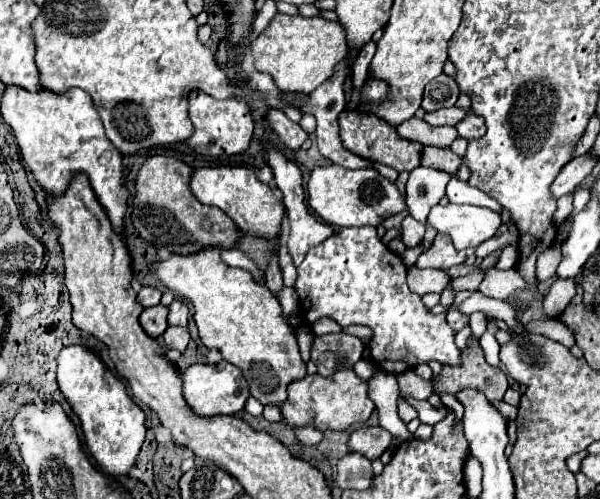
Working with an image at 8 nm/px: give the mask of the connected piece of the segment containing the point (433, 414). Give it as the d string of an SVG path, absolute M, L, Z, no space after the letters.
M406 399L420 415L420 421L426 425L436 425L438 421L444 419L444 415L448 415L446 407L432 407L428 401L418 401L418 399Z

